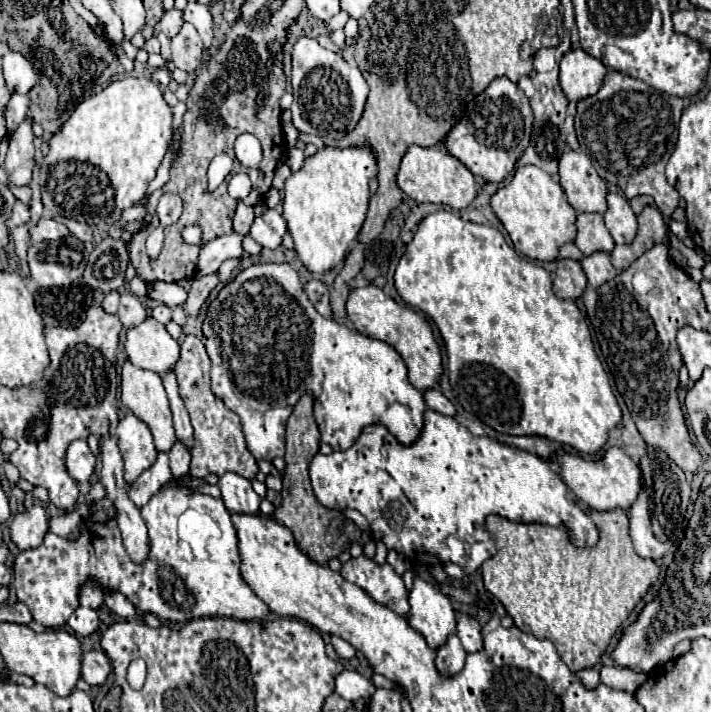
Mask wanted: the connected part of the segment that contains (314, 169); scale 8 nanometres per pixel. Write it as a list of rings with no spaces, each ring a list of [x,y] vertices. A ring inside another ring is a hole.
[[[367,145],[345,147],[345,149],[323,147],[315,155],[307,157],[303,167],[285,181],[283,217],[287,219],[287,227],[295,239],[295,251],[309,271],[325,273],[345,259],[349,245],[355,241],[365,221],[369,205],[369,179],[375,175],[377,175],[377,159],[371,147]]]

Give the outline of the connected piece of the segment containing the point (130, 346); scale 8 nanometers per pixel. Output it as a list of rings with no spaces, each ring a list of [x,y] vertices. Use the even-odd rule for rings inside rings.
[[[153,317],[127,329],[125,351],[133,365],[159,375],[171,369],[179,359],[179,343],[167,333],[165,325],[157,323]]]

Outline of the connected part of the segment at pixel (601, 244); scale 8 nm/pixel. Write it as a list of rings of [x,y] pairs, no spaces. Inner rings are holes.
[[[577,213],[575,227],[577,235],[573,243],[583,251],[583,255],[591,255],[595,251],[609,253],[615,247],[601,213]]]

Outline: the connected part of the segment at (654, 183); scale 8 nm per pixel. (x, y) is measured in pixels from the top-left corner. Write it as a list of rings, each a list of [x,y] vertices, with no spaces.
[[[609,71],[601,89],[577,105],[575,129],[581,151],[589,155],[601,179],[617,185],[627,199],[651,195],[659,211],[665,217],[671,217],[679,205],[679,193],[665,179],[665,165],[677,143],[679,117],[689,103],[691,99],[669,97],[639,79]]]

